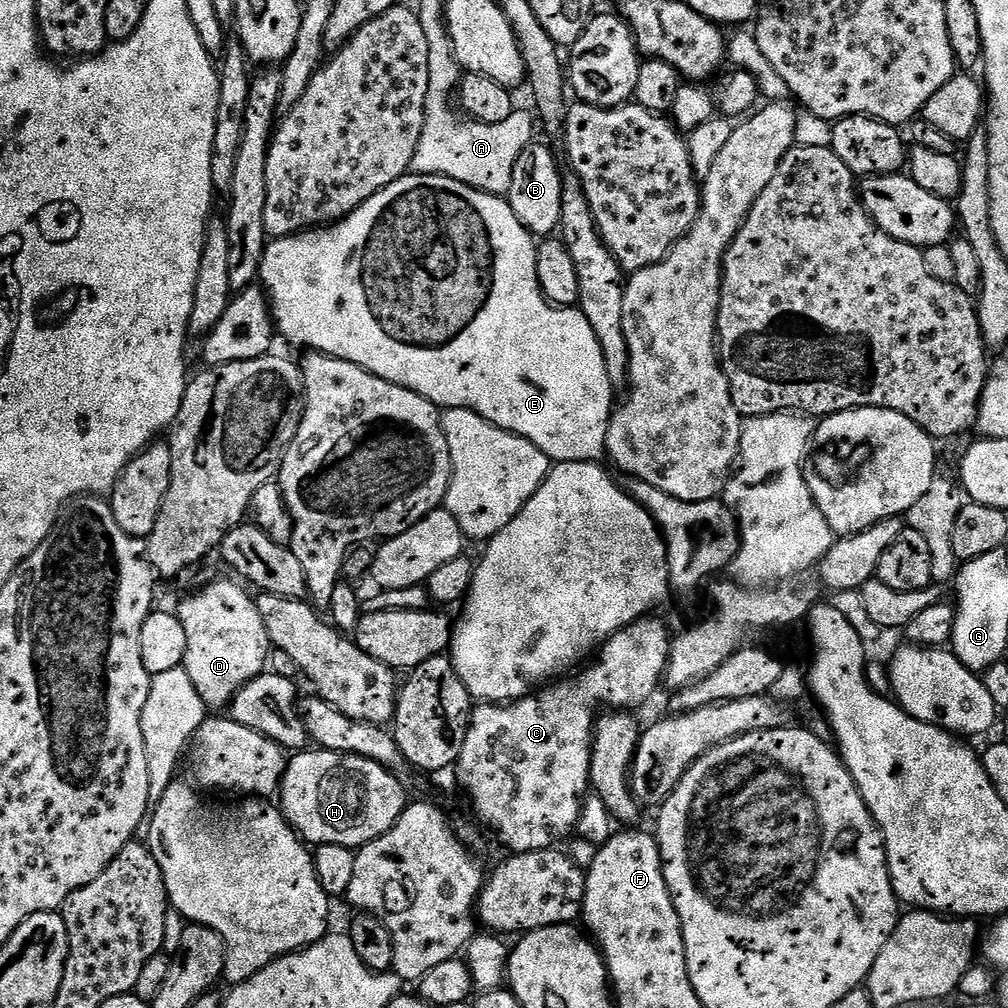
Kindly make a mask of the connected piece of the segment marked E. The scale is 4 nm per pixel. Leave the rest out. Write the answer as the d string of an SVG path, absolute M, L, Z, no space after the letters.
M409 174L378 190L378 194L362 202L362 206L331 226L320 226L295 236L273 239L265 247L258 280L272 309L275 331L279 335L281 332L290 343L301 344L304 350L324 352L328 356L337 356L339 360L354 362L378 378L394 382L426 398L441 410L469 408L494 426L526 438L538 446L538 450L542 450L549 461L556 464L600 462L608 451L606 434L614 411L614 389L608 377L608 367L602 358L602 346L598 346L598 338L594 330L590 330L590 322L586 322L579 307L553 306L544 297L538 282L537 247L532 233L522 226L505 197L492 196L489 192L471 188L454 178Z

